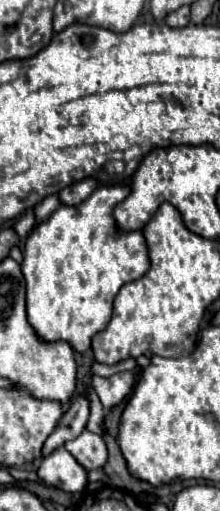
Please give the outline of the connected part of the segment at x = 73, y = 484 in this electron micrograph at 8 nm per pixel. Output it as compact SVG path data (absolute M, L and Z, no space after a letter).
M63 447L55 449L41 461L37 475L45 485L67 493L79 493L87 485L87 471Z

